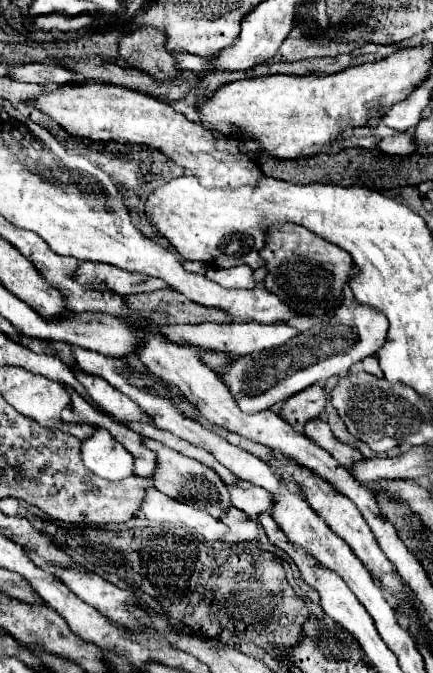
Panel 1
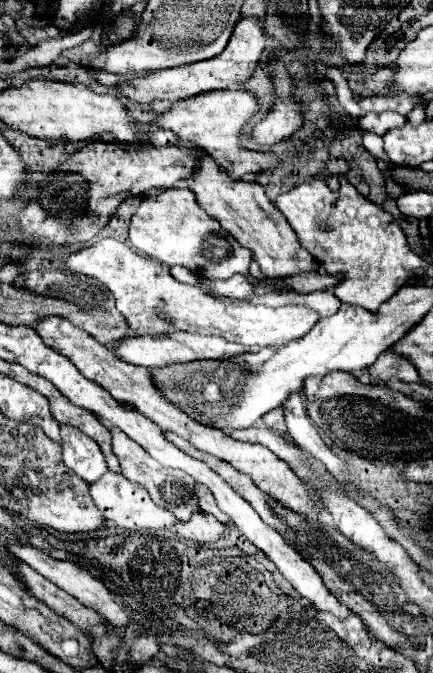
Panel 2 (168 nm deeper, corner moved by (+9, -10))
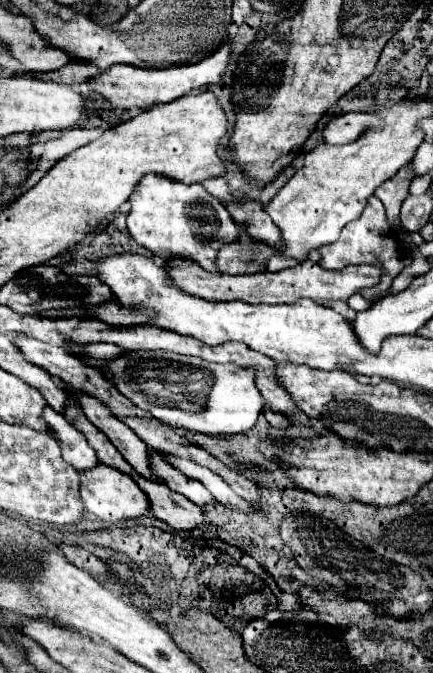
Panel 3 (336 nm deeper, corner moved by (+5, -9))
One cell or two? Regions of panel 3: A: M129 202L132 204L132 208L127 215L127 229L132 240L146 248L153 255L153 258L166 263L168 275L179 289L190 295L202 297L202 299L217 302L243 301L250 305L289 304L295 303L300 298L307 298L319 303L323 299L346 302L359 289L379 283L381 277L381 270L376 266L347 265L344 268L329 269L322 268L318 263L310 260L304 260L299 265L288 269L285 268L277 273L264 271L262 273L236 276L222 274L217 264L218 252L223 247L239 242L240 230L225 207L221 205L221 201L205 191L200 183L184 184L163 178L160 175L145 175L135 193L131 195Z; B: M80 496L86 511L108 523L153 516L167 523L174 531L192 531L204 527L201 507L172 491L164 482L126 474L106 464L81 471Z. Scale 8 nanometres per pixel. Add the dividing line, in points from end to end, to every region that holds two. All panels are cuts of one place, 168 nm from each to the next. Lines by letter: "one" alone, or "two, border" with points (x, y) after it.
A: two, border (166, 263), (174, 257), (179, 257), (196, 262), (210, 272), (219, 272)
B: two, border (133, 475), (132, 477), (135, 482), (147, 496), (153, 515)

